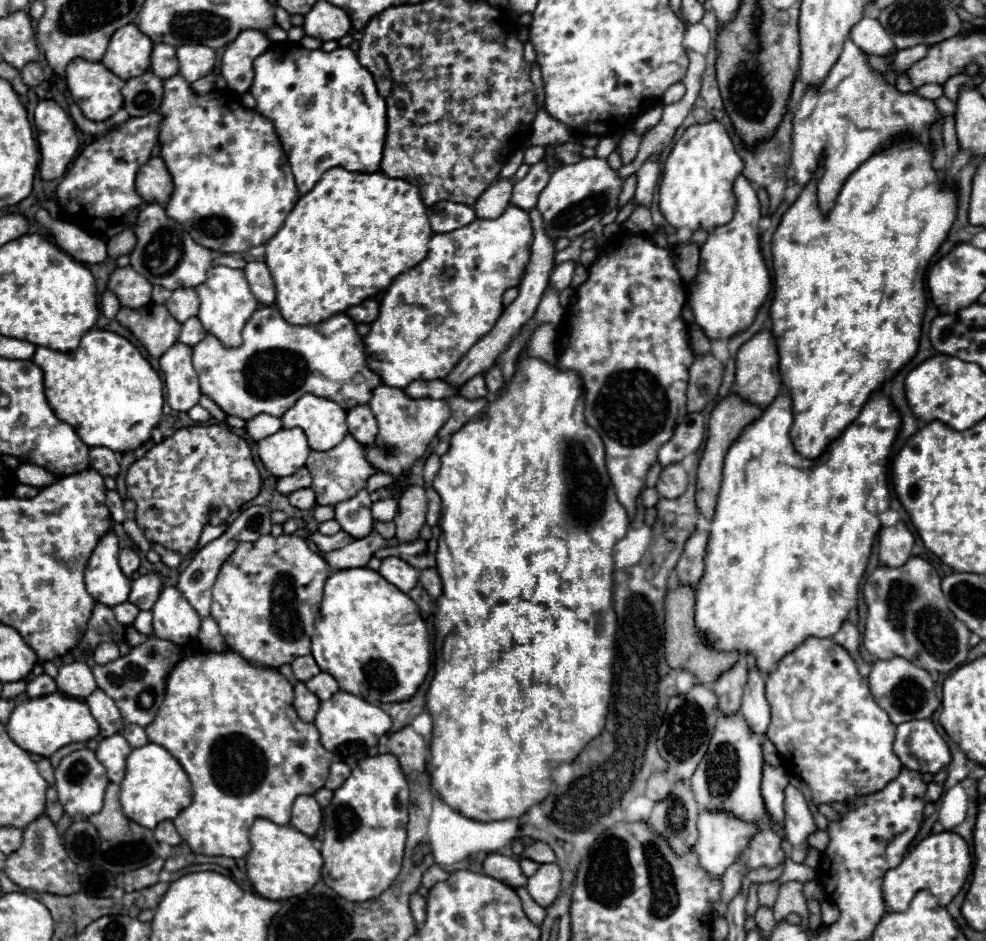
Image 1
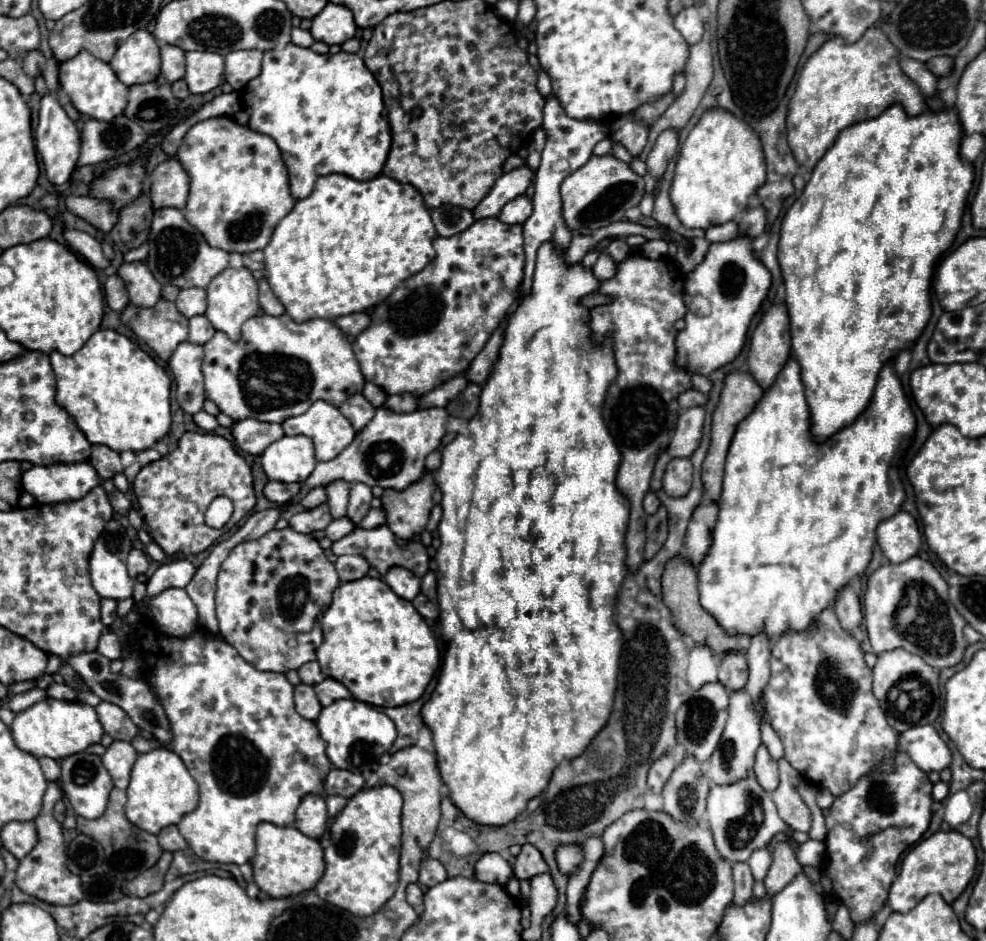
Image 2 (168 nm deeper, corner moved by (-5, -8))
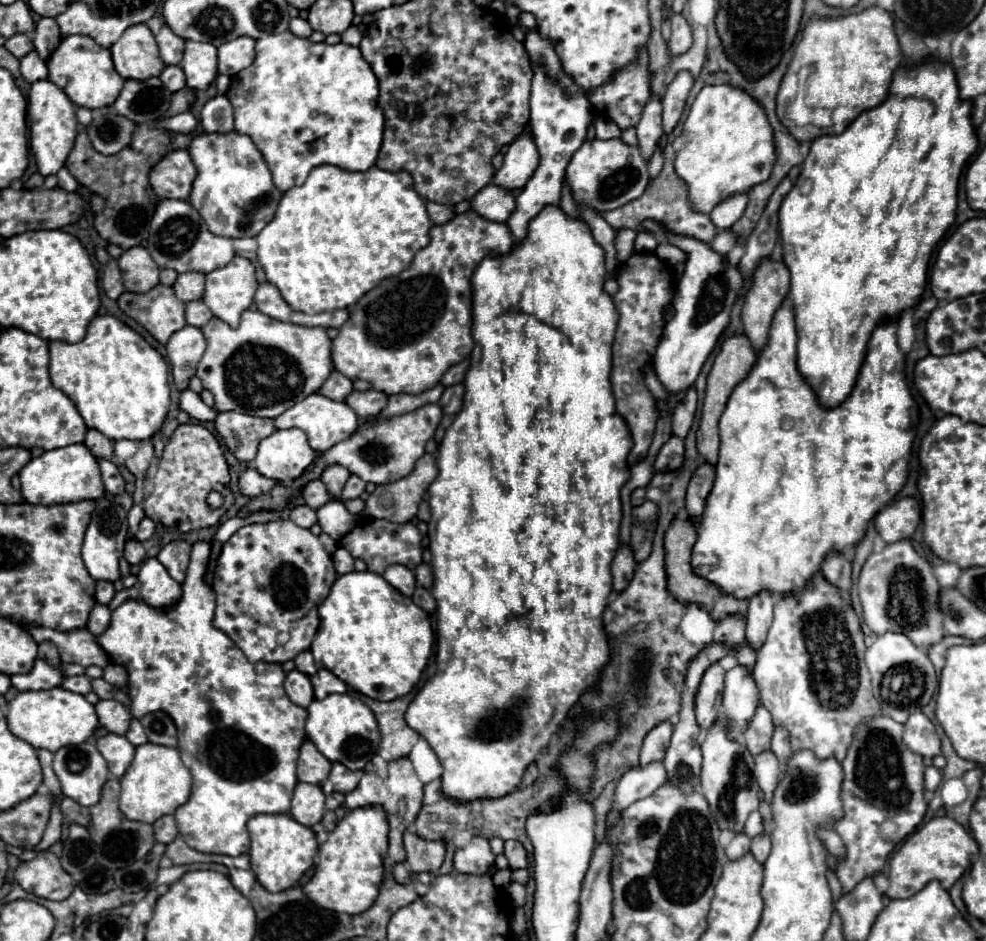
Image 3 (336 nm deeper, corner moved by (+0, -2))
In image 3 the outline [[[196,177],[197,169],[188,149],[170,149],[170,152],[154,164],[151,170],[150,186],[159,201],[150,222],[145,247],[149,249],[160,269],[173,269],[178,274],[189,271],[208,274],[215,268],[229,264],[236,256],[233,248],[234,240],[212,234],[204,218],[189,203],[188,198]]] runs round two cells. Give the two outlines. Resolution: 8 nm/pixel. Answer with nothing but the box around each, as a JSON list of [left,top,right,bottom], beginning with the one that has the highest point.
[[150,149,197,200],[145,199,235,274]]

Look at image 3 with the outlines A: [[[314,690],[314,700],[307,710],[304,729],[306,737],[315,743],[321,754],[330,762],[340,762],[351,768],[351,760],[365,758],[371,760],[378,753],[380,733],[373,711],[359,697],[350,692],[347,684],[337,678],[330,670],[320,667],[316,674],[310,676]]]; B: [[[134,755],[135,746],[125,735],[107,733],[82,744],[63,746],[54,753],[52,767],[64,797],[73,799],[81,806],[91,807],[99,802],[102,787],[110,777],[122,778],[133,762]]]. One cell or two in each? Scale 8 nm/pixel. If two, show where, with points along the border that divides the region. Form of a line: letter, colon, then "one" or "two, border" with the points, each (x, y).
A: two, border (349, 692), (329, 693), (321, 699), (314, 699)
B: two, border (93, 740), (93, 745), (104, 759), (110, 776)

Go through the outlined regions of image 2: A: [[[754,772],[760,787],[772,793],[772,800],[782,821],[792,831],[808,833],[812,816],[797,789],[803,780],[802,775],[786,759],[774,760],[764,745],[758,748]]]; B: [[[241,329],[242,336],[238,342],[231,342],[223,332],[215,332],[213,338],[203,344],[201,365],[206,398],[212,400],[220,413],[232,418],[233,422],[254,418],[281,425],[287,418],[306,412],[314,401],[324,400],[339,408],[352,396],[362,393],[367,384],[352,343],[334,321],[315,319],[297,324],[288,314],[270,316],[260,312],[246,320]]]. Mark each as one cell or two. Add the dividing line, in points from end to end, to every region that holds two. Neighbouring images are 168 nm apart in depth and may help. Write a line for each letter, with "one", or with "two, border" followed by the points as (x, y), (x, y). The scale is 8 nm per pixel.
A: two, border (777, 760), (778, 782), (772, 793)
B: one

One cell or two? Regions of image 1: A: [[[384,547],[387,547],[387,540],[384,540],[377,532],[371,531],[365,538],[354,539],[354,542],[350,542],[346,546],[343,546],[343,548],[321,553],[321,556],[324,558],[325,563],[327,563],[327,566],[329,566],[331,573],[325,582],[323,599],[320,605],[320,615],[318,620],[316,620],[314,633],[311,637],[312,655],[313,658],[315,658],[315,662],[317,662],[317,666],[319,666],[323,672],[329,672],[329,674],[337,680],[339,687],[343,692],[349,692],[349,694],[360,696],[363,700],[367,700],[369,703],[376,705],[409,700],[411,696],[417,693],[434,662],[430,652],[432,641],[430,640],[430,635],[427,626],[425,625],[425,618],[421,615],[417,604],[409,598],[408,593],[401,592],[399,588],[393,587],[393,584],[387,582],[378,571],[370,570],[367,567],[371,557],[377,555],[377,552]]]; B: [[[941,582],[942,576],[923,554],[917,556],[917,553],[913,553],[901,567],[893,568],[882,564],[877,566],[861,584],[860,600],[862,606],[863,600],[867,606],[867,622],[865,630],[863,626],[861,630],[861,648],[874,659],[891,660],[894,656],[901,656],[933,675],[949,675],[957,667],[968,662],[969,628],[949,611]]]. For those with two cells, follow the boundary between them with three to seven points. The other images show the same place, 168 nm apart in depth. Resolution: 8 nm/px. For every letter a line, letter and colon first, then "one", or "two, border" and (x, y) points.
A: two, border (366, 567), (349, 567), (331, 572)
B: one

